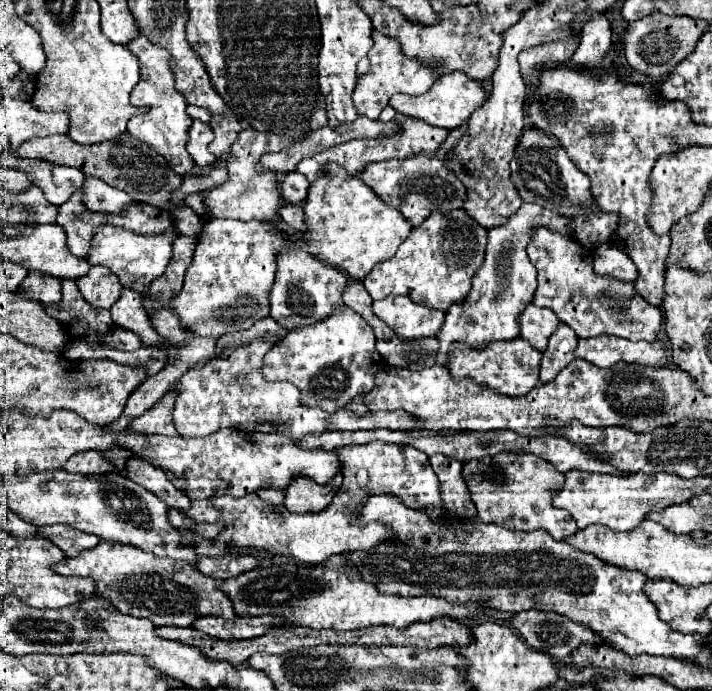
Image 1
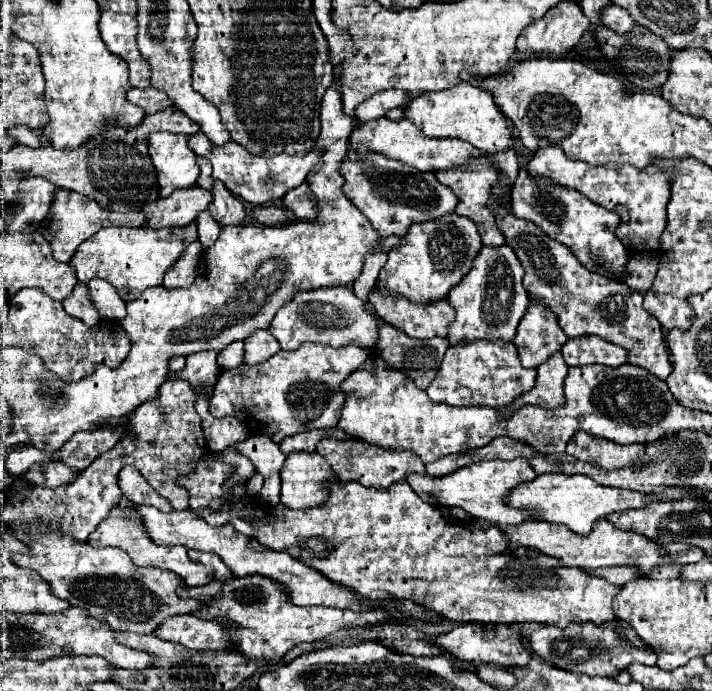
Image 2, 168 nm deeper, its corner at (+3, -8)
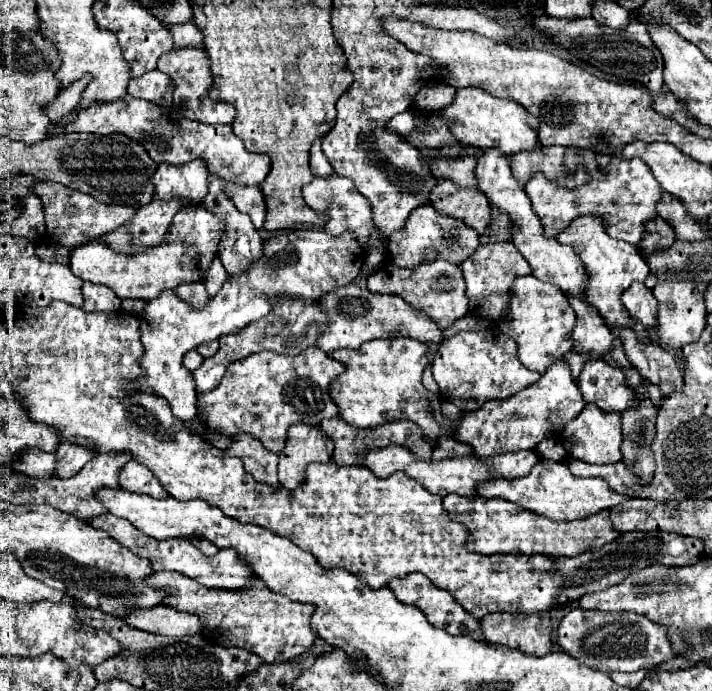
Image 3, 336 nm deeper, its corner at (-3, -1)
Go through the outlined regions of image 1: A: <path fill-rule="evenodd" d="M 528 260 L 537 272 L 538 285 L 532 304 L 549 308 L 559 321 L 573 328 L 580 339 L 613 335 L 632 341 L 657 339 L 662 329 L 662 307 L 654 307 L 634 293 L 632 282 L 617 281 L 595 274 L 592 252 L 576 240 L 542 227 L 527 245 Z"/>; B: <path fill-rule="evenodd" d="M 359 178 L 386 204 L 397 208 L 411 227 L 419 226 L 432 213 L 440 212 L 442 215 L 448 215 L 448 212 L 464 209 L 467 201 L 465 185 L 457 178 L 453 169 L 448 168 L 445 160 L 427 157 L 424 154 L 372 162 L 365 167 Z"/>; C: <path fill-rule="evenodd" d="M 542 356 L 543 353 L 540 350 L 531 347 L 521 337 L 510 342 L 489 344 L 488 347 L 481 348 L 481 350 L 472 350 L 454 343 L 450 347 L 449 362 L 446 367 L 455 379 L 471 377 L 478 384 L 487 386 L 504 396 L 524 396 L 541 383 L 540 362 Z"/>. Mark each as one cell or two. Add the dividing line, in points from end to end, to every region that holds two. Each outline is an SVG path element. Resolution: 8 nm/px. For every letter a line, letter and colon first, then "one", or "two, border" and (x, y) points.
A: one
B: one
C: one

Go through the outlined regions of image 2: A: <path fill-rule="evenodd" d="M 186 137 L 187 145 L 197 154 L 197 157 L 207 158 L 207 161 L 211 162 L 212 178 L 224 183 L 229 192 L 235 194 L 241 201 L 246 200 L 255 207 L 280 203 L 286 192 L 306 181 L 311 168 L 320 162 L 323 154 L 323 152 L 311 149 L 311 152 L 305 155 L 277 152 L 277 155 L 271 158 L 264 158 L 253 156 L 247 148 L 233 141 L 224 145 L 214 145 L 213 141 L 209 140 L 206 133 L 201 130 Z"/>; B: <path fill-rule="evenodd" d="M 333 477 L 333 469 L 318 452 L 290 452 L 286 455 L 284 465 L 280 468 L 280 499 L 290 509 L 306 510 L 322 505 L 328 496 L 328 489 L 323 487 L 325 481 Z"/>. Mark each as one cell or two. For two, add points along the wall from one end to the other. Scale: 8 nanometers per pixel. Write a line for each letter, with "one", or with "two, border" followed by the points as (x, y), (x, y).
A: one
B: one

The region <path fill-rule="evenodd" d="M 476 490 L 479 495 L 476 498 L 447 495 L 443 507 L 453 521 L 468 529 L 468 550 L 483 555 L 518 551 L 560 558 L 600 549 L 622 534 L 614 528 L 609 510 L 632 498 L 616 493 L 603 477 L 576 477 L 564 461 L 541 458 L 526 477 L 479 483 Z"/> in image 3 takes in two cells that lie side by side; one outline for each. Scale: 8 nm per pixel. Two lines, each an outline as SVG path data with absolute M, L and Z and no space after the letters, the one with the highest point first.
M541 458L526 477L519 477L515 480L500 478L479 483L476 490L479 497L506 499L508 502L523 507L526 511L532 511L532 513L559 522L584 519L600 510L611 510L614 506L622 505L632 498L628 494L616 493L603 477L576 477L568 470L564 461Z
M451 494L443 498L443 507L448 510L449 517L468 529L467 545L469 551L492 555L493 553L514 553L518 551L524 555L547 555L554 558L576 557L589 549L600 549L608 542L616 541L622 532L617 531L610 519L609 510L600 510L598 513L573 521L553 521L526 511L506 499L484 497L462 497Z

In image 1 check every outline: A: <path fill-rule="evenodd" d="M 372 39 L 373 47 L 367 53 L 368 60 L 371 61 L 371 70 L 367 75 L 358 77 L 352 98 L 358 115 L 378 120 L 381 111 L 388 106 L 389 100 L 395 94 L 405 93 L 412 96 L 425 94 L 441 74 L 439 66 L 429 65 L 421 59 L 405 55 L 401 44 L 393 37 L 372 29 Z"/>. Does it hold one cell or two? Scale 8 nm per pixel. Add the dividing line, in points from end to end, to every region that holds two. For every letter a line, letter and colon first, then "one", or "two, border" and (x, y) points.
A: one

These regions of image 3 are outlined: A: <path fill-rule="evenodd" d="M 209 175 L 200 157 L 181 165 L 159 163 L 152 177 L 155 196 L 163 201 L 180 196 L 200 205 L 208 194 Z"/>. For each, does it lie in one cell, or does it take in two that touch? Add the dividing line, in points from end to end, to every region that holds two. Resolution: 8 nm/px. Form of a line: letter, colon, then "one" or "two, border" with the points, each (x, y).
A: one

